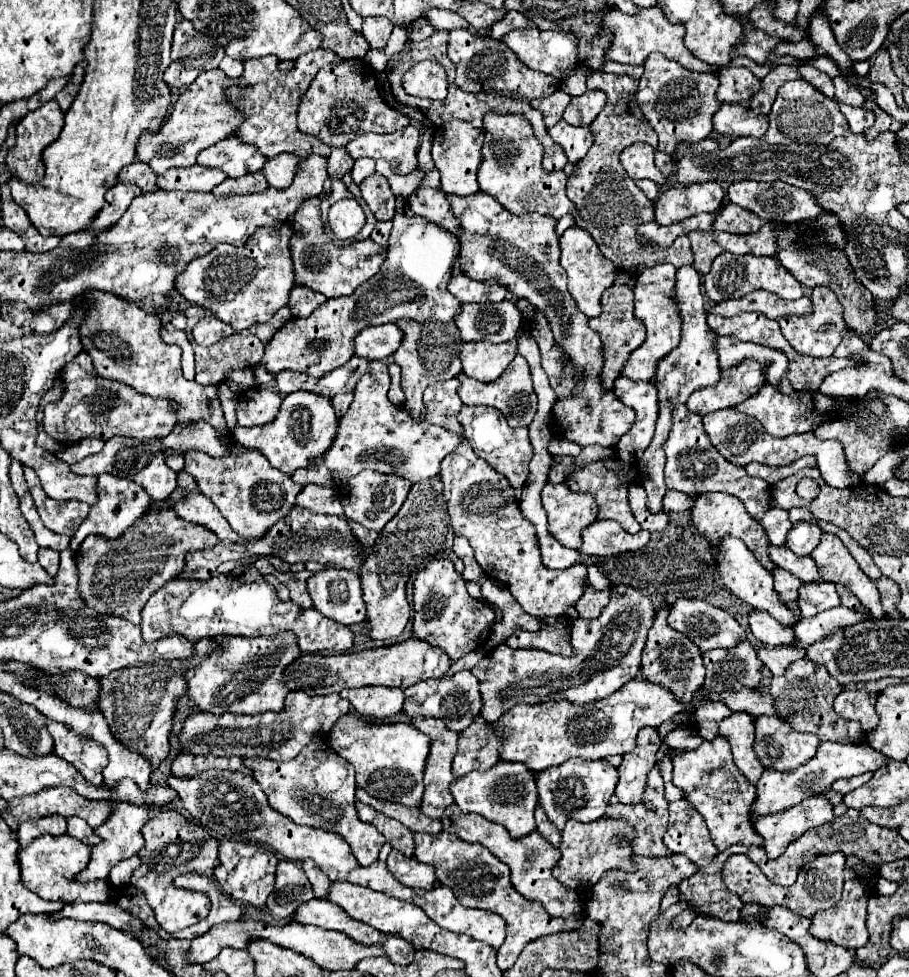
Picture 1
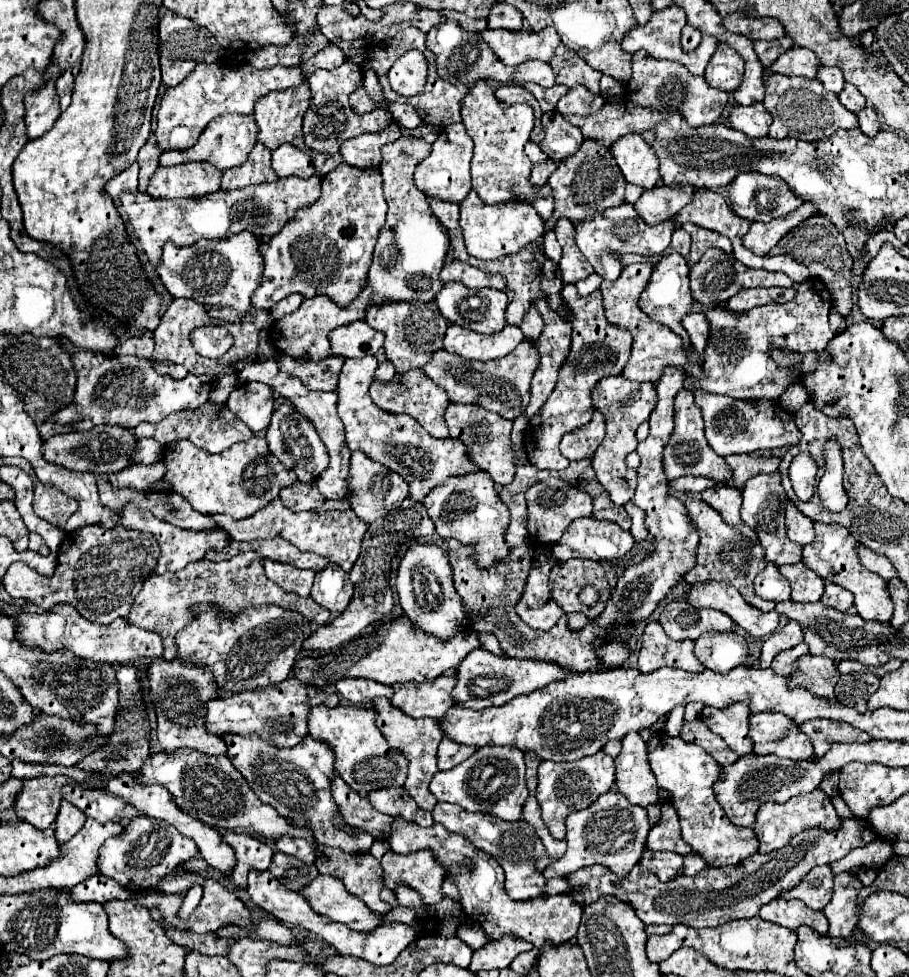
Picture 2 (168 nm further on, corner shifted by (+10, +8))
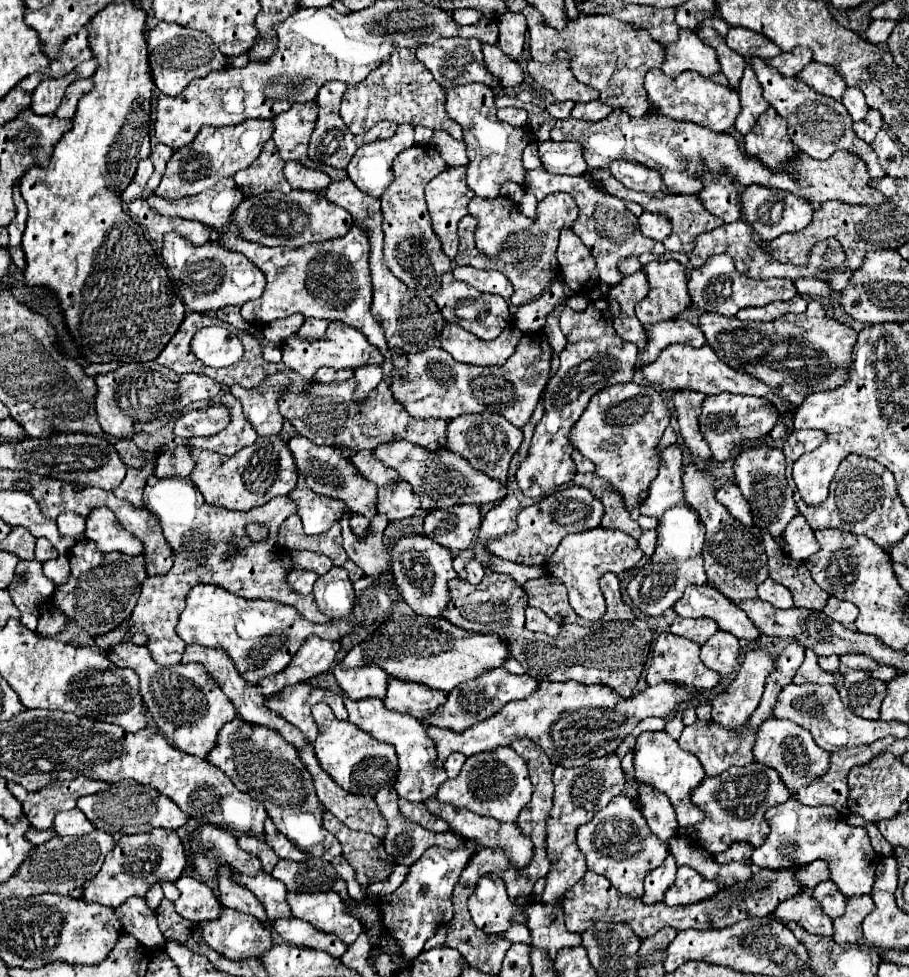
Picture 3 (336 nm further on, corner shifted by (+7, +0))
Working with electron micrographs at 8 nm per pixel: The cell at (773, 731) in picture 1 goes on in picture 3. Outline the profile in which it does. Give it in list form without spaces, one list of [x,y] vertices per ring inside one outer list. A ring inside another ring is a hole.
[[[768,718],[766,722],[760,724],[760,728],[758,728],[758,732],[756,732],[754,758],[756,758],[760,764],[778,770],[778,774],[782,776],[782,780],[788,784],[790,794],[794,794],[794,788],[800,788],[800,784],[808,784],[808,780],[814,780],[816,776],[822,776],[822,774],[828,770],[830,752],[822,750],[822,748],[812,740],[810,732],[806,732],[806,730],[800,728],[798,724],[792,724],[790,720]]]

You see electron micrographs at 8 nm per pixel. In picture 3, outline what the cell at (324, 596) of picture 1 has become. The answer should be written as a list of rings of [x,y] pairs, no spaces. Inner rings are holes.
[[[340,566],[320,576],[312,594],[318,610],[330,618],[346,618],[354,608],[354,588],[348,580],[348,572]]]

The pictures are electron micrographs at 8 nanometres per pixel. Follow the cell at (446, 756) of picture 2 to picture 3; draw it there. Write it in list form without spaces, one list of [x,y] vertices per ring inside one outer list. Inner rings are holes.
[[[450,754],[448,760],[444,762],[444,768],[448,772],[448,778],[456,778],[458,772],[462,770],[464,762],[466,762],[466,756],[464,754]]]

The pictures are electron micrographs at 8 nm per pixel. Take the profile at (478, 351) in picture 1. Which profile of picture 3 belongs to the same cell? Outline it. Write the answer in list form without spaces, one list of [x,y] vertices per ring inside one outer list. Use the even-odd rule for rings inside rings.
[[[446,324],[440,334],[442,348],[464,364],[478,366],[502,366],[514,354],[524,332],[510,324],[496,340],[480,340],[456,324]]]

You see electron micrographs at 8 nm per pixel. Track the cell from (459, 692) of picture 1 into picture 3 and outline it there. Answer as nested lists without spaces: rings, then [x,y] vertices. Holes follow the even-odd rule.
[[[388,680],[388,692],[384,706],[388,710],[414,716],[416,720],[424,720],[436,714],[444,702],[446,694],[440,690],[430,690],[420,684],[404,684],[404,680]]]

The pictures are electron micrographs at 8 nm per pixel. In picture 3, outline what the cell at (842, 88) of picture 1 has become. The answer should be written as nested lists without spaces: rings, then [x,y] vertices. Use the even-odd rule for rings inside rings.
[[[870,108],[868,114],[866,114],[866,120],[854,122],[854,132],[856,132],[862,140],[866,140],[866,142],[870,144],[870,142],[874,140],[876,132],[880,130],[880,126],[882,126],[882,116],[880,116],[880,112],[874,110],[874,108]]]

